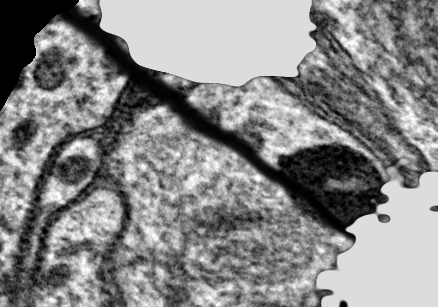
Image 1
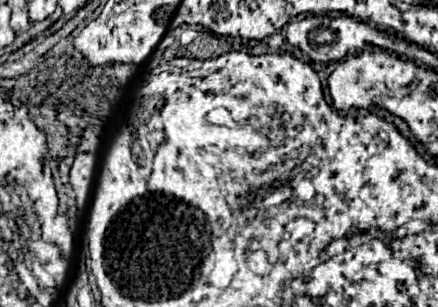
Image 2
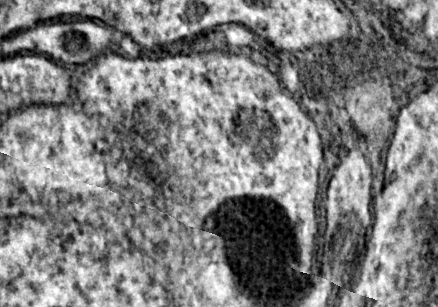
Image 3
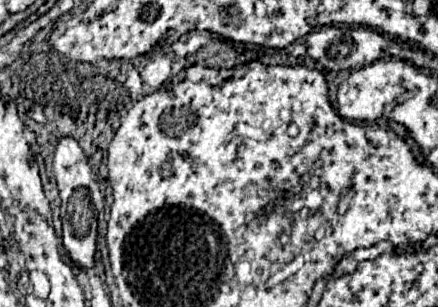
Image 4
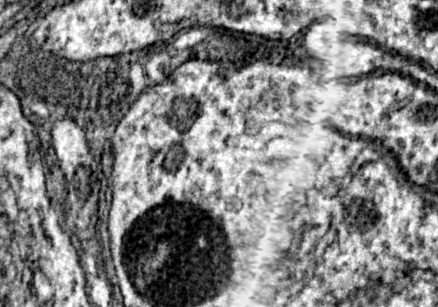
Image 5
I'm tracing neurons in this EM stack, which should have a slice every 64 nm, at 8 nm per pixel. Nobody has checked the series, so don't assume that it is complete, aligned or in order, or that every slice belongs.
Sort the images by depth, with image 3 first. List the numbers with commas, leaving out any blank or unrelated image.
3, 2, 4, 1, 5

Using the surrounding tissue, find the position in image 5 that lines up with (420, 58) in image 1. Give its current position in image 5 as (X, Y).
(4, 241)

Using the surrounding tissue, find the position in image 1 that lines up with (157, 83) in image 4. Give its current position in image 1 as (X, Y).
(183, 84)

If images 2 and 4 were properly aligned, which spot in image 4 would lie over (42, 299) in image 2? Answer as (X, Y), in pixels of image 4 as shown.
(25, 291)

